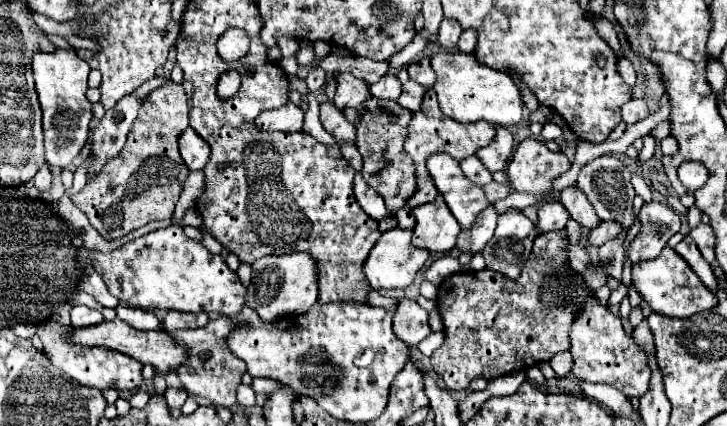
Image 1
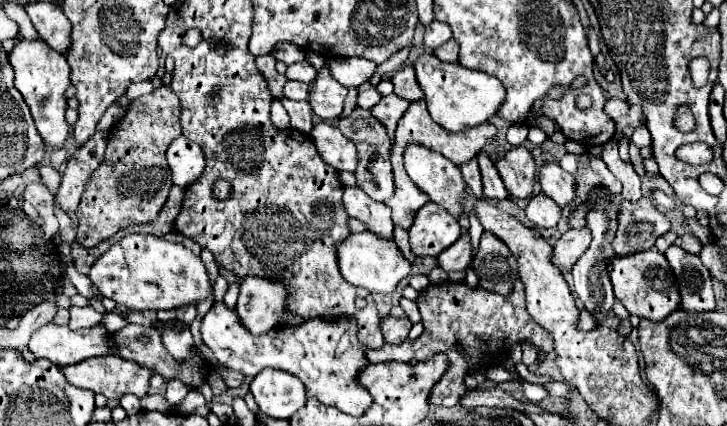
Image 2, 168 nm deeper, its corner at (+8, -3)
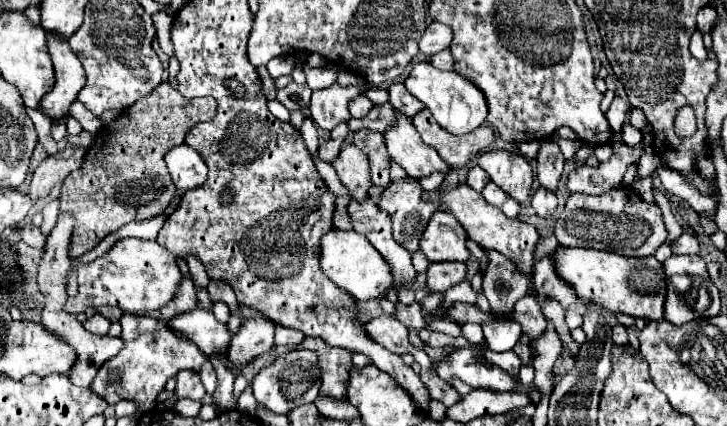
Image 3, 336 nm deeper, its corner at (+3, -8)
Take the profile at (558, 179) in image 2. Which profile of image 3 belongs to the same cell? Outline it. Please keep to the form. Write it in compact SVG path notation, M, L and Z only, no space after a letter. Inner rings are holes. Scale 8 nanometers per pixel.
M551 140L539 142L537 180L541 182L541 186L555 192L559 178L563 174L563 162L565 162L565 158L563 158L563 154L555 142L551 142Z

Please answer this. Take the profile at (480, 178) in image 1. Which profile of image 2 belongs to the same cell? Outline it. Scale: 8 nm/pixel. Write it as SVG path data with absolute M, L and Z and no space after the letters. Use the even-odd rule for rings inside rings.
M476 159L462 163L462 165L460 165L460 171L462 171L464 181L466 181L468 187L472 189L472 193L474 193L476 197L480 197L480 195L482 195L482 179L480 179L480 169L478 169Z

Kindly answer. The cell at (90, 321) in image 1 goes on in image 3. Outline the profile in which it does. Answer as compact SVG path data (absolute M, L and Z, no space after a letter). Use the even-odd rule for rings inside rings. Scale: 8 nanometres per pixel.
M97 314L97 316L93 316L93 318L87 318L87 320L83 322L83 326L85 326L85 330L89 330L91 334L105 336L105 334L109 332L109 326L111 326L111 322L109 322L107 318L103 318L101 314Z

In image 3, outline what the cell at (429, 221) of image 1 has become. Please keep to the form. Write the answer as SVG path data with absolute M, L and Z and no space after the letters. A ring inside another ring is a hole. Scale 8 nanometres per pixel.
M435 212L423 232L421 252L429 262L467 262L471 252L465 246L467 234L449 212Z

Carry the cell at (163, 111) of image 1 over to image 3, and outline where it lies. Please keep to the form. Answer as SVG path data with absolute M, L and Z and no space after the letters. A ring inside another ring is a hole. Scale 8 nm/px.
M161 82L149 98L135 102L133 108L127 108L127 114L123 112L111 124L101 126L93 146L85 152L81 168L65 178L59 194L61 212L71 212L75 218L69 256L79 258L93 250L97 242L127 222L161 214L175 194L163 156L171 148L183 144L193 124L211 120L215 114L215 98L187 100L169 82Z

